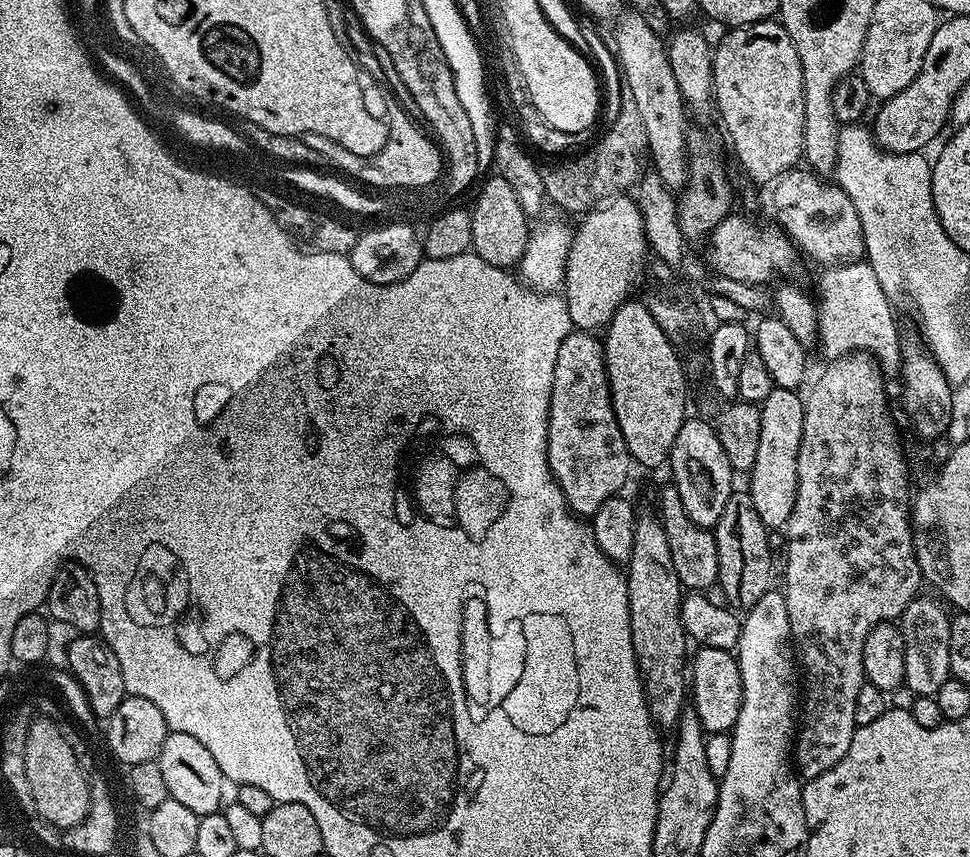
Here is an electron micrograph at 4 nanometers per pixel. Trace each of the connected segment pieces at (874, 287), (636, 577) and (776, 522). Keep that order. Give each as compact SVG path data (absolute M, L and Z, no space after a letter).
M859 260L829 265L820 272L816 293L819 322L817 339L818 348L821 348L826 359L833 360L852 351L866 351L876 357L885 379L899 379L902 339L898 334L894 316L896 312L883 293L873 268L866 260Z
M640 514L636 517L634 547L630 550L630 558L626 565L626 579L630 602L630 638L634 646L640 677L644 683L644 696L648 699L648 709L657 729L672 730L675 729L686 707L686 657L689 655L690 637L685 632L684 623L680 617L682 585L678 578L678 570L674 570L674 557L670 554L670 542L666 542L666 530L655 515Z
M773 387L760 405L762 434L758 434L758 458L750 473L750 495L758 518L769 530L783 529L796 505L798 494L798 446L802 446L802 418L804 400L799 391Z

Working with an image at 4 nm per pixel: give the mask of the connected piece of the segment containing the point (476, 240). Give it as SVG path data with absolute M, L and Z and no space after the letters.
M498 174L489 175L482 194L471 205L472 248L490 266L495 268L515 269L528 245L530 235L529 216L518 206L518 194L510 190L510 182Z

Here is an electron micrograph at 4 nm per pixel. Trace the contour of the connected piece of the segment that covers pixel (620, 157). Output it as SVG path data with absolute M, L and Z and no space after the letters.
M621 83L620 90L618 114L611 119L606 134L582 156L543 171L545 197L568 212L587 213L613 196L629 191L646 170L649 159L646 129L630 88Z

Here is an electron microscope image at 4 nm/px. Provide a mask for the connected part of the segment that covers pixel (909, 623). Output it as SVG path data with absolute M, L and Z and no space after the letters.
M917 595L910 606L906 606L898 621L906 658L903 687L909 688L913 697L935 696L942 682L950 678L950 612L939 599L931 600L924 595Z

